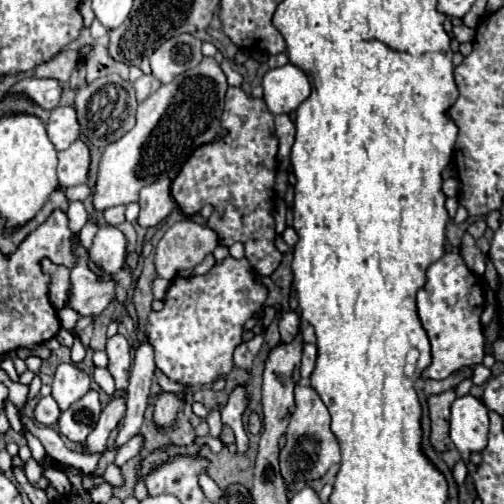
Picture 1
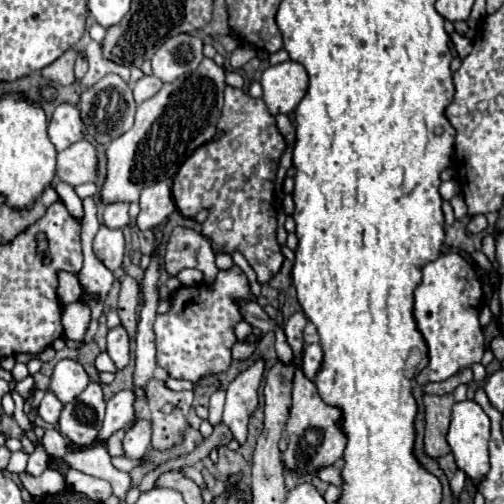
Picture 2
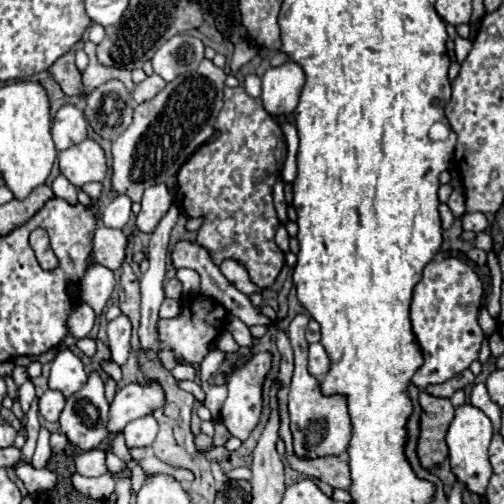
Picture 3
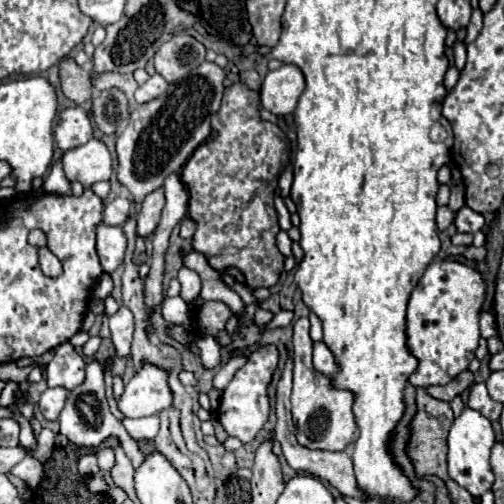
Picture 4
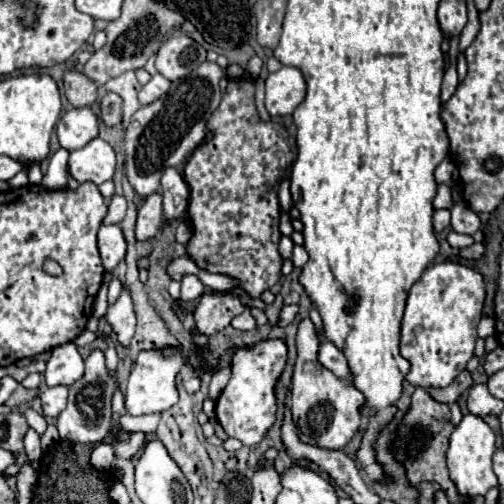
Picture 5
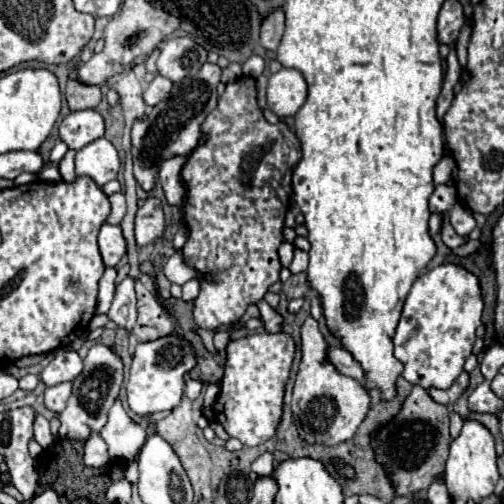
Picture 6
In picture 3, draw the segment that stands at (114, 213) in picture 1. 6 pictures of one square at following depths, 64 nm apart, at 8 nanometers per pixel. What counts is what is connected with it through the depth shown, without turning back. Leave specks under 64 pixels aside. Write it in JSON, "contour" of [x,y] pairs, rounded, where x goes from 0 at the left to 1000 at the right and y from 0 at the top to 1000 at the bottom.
{"contour":[[[230,389],[206,417],[202,440],[214,452],[246,452],[254,433],[258,433],[258,409],[262,401],[250,389]]]}

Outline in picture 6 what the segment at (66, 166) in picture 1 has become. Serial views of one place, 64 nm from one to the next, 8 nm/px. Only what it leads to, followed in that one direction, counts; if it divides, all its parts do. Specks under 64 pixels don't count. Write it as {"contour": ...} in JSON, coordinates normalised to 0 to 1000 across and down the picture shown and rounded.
{"contour":[[[194,274],[151,302],[151,349],[175,349],[194,369],[226,357],[238,337],[234,302],[210,274]]]}

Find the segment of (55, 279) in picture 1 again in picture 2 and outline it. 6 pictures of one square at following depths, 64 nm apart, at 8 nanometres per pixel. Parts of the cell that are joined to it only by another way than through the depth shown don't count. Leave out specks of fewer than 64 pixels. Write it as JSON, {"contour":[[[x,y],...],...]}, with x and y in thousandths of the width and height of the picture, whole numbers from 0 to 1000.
{"contour":[[[115,540],[115,571],[111,571],[115,595],[123,607],[151,599],[159,591],[159,567],[155,567],[155,552],[151,544],[139,540]]]}

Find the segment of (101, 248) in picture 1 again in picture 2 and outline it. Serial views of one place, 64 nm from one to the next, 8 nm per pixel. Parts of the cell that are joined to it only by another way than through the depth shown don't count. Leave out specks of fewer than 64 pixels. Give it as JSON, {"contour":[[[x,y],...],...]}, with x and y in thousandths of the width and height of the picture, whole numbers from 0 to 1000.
{"contour":[[[198,448],[187,472],[187,508],[222,540],[242,532],[246,512],[246,464],[242,456],[222,456],[214,448]]]}

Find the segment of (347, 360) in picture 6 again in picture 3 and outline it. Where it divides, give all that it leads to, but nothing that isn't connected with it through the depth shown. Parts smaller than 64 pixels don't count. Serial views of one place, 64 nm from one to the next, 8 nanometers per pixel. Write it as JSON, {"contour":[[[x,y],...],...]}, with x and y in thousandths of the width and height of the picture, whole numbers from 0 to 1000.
{"contour":[[[631,679],[631,683],[615,683],[615,694],[611,694],[611,738],[627,750],[627,754],[639,754],[651,738],[651,726],[655,726],[655,710],[643,694],[643,687]]]}

